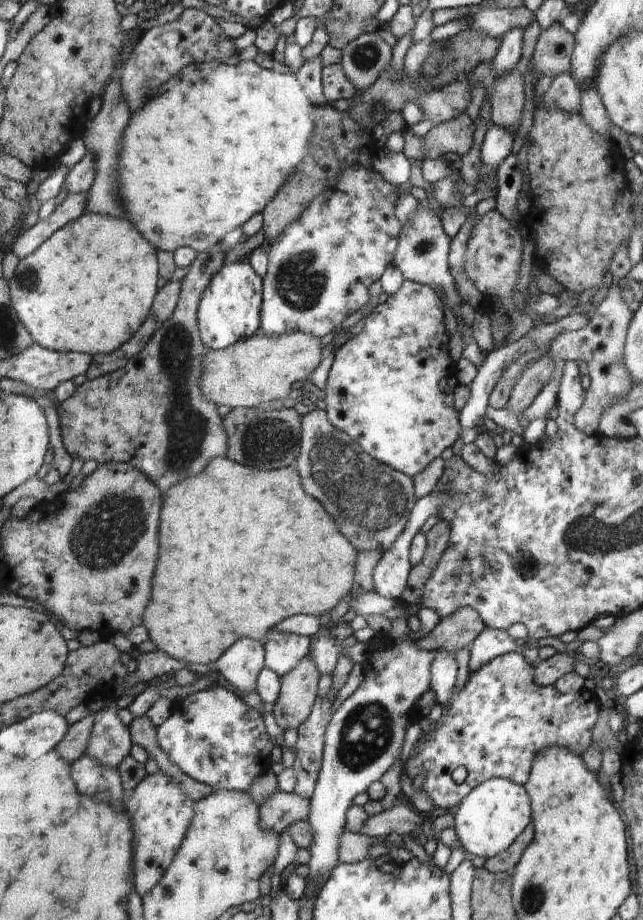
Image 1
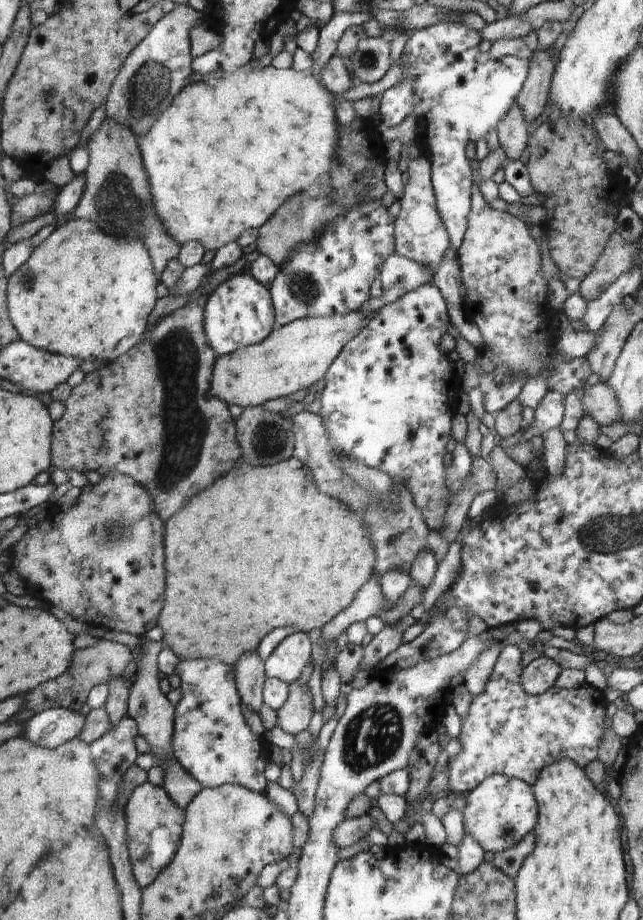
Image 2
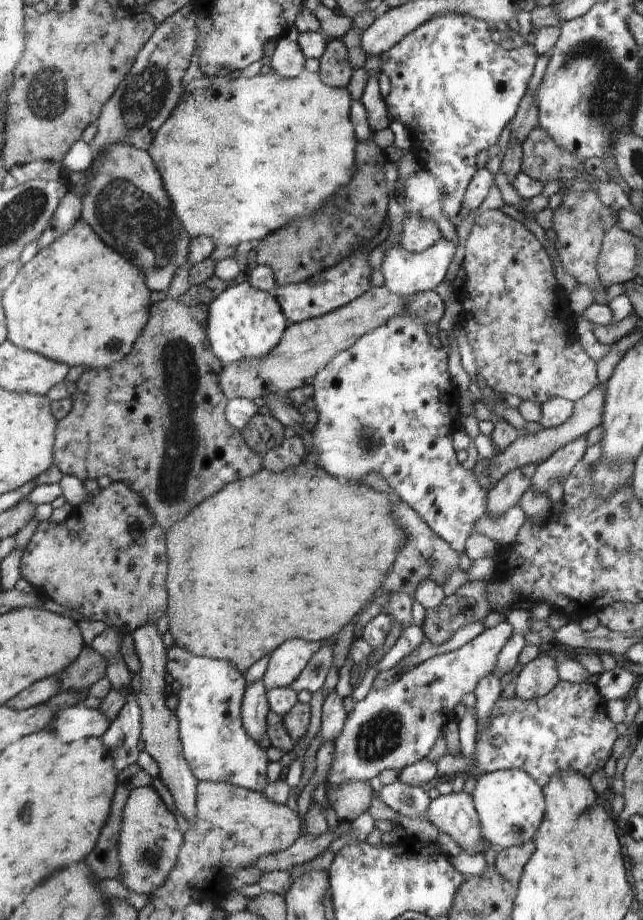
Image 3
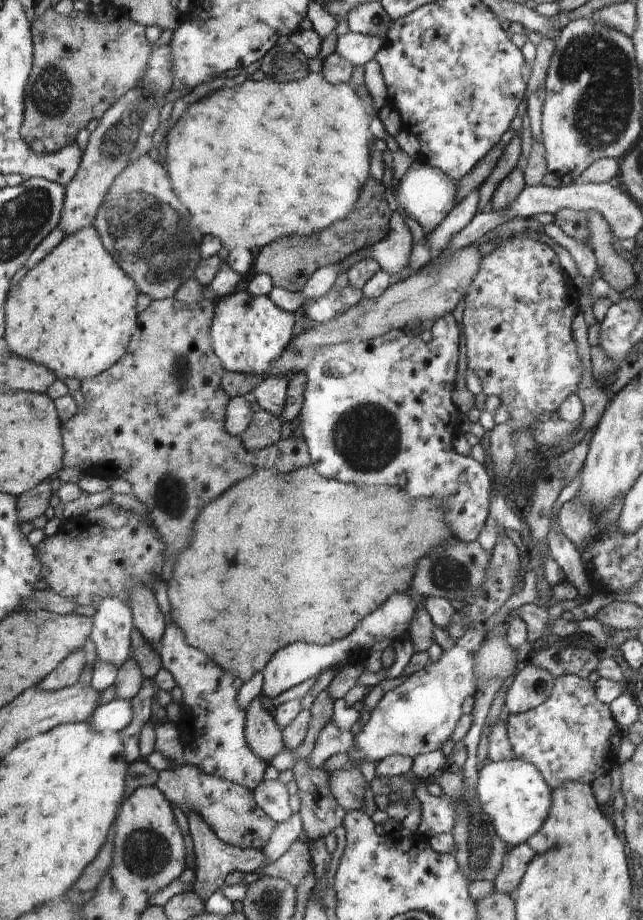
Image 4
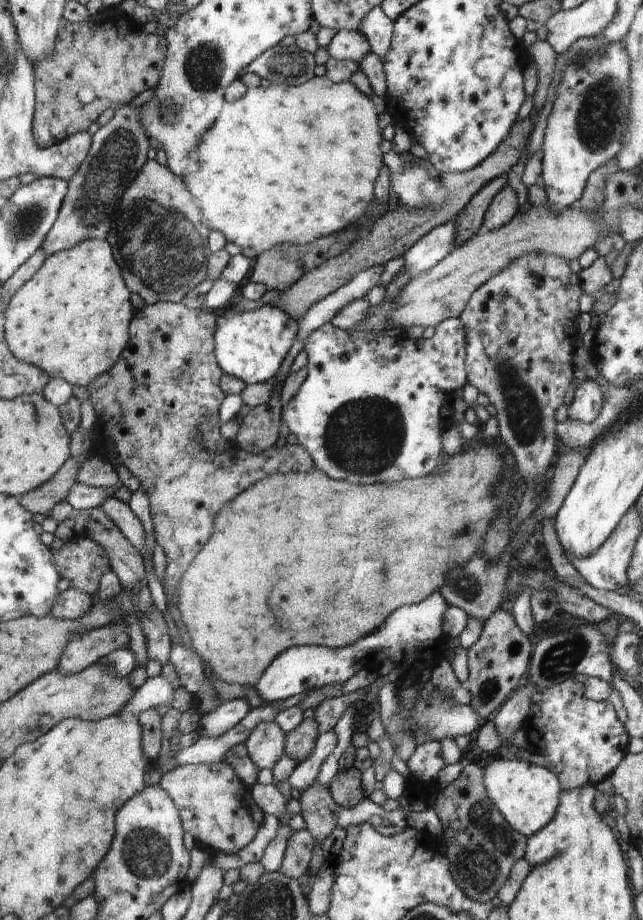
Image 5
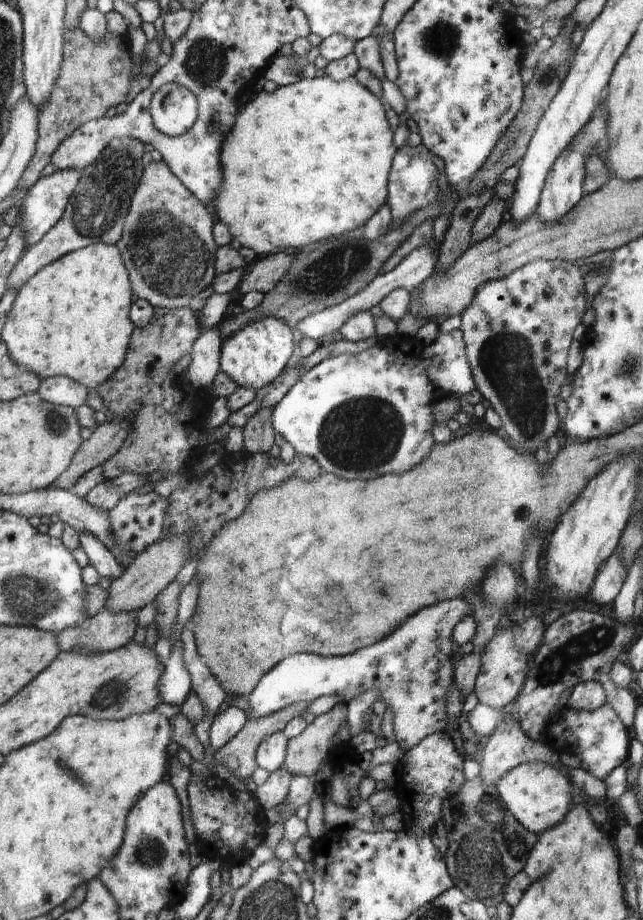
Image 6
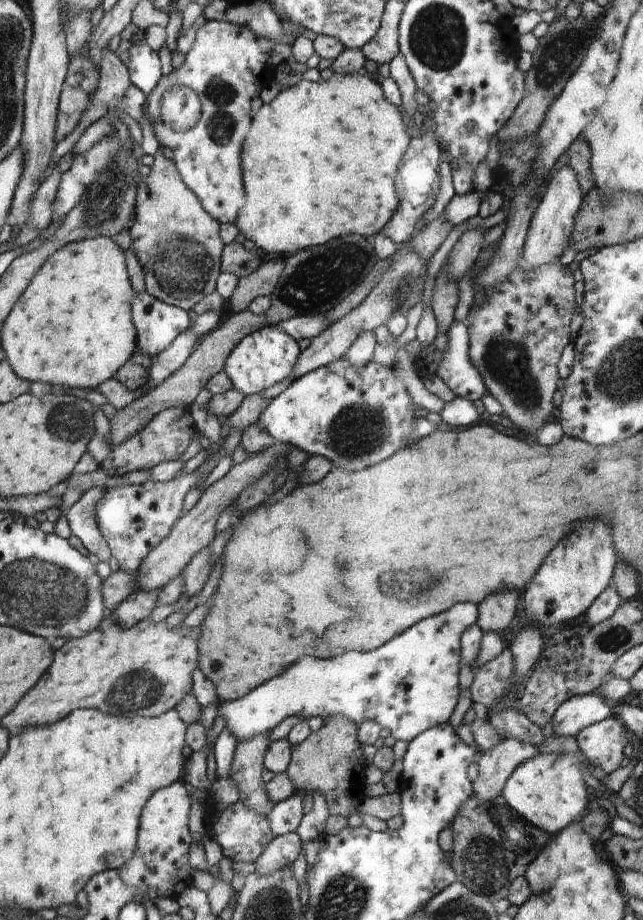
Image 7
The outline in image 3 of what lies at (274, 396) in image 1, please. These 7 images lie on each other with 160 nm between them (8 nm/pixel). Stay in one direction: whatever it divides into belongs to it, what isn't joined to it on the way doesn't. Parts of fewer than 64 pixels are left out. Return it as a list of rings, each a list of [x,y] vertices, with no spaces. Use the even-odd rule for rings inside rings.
[[[375,287],[366,295],[361,295],[353,303],[338,308],[337,311],[292,323],[285,329],[280,343],[262,359],[243,359],[235,364],[224,366],[220,375],[220,388],[229,399],[243,397],[254,401],[268,392],[276,397],[288,395],[290,391],[312,385],[317,373],[325,368],[340,352],[353,347],[363,335],[384,325],[398,315],[411,301],[412,297],[402,299],[383,287]]]

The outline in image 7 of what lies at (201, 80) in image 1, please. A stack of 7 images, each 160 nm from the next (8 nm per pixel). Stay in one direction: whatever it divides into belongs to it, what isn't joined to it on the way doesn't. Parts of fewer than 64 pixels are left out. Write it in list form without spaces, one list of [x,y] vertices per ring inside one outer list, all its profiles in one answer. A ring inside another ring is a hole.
[[[334,73],[328,80],[309,81],[306,79],[282,89],[271,102],[263,103],[259,112],[254,115],[254,128],[250,129],[250,136],[246,137],[246,148],[242,148],[241,172],[246,172],[246,196],[245,203],[241,206],[242,212],[238,212],[238,222],[233,223],[238,227],[245,238],[252,240],[260,252],[266,254],[293,255],[296,251],[305,250],[310,246],[324,244],[332,238],[344,236],[344,234],[362,234],[363,237],[372,238],[382,230],[397,210],[400,200],[397,195],[396,178],[401,160],[409,148],[411,137],[406,134],[406,128],[400,120],[400,111],[397,106],[386,102],[382,88],[374,82],[372,77],[364,74],[341,75]]]

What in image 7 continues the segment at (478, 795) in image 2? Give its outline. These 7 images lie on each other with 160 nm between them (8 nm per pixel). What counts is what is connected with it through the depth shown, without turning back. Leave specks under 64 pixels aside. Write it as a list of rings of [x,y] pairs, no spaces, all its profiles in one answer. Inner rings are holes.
[[[541,753],[522,763],[510,775],[501,795],[506,802],[536,828],[556,835],[582,814],[586,806],[586,784],[580,768],[584,764],[572,755]]]

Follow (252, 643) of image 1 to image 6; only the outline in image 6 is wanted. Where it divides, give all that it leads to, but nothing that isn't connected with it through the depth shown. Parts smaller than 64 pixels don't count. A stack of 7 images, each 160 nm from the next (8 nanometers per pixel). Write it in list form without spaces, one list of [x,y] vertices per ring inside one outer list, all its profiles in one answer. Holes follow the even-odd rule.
[[[282,731],[266,736],[255,752],[257,766],[269,773],[284,766],[285,756],[288,754],[288,742],[289,738]]]

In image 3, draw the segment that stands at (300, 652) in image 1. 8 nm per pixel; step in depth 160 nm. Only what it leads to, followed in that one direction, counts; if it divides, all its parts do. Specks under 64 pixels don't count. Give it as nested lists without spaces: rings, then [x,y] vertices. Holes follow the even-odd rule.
[[[338,636],[332,640],[306,641],[297,637],[287,639],[269,655],[269,664],[263,677],[267,690],[277,687],[290,687],[306,667],[310,658],[330,641],[334,644]]]

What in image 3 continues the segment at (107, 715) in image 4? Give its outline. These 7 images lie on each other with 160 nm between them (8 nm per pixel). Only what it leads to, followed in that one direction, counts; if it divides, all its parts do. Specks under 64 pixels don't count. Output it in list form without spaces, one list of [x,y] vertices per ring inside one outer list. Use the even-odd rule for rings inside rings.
[[[79,704],[58,711],[46,730],[52,730],[58,740],[66,743],[82,738],[101,738],[110,722],[99,709],[93,710]]]

